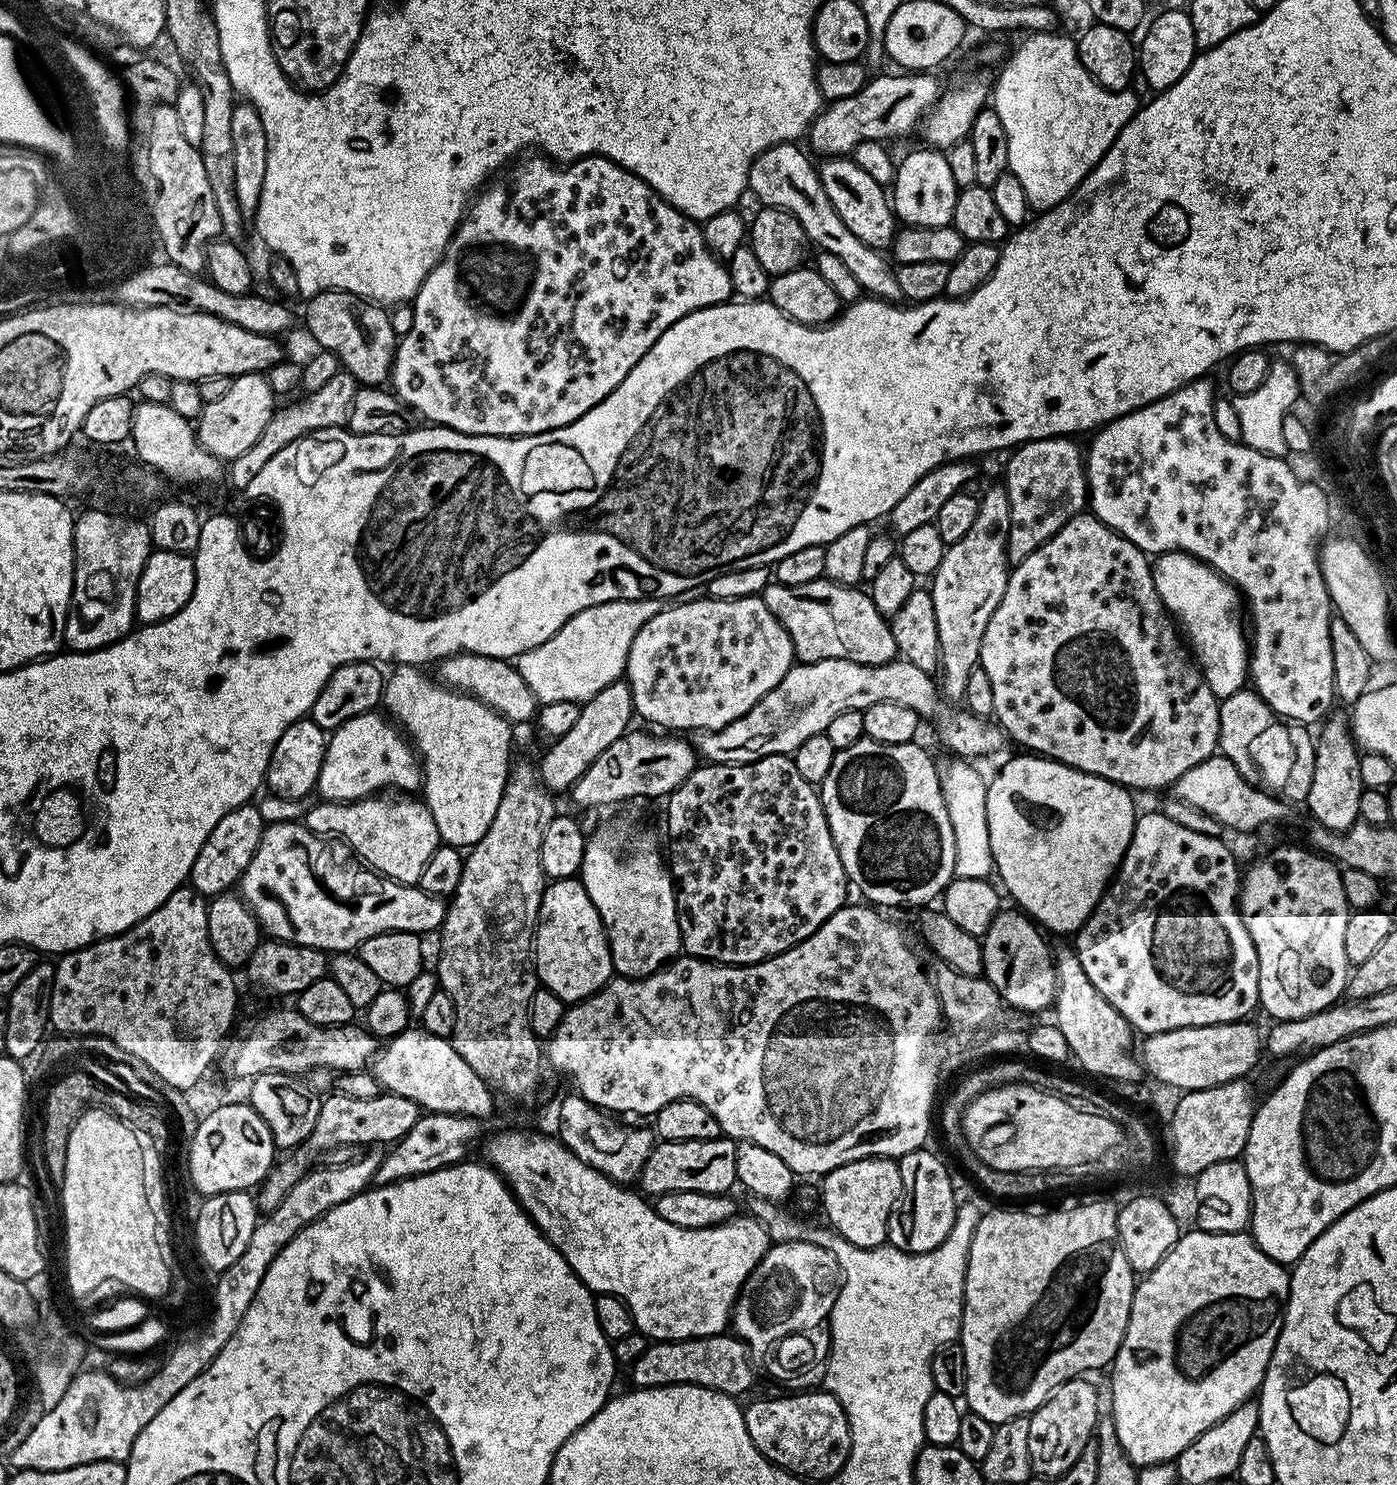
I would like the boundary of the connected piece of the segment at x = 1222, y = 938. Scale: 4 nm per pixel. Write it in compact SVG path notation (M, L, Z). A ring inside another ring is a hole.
M1163 810L1156 812L1141 811L1136 818L1134 834L1130 838L1130 846L1122 858L1115 876L1104 890L1104 895L1096 904L1096 909L1088 915L1088 921L1075 933L1074 951L1078 962L1082 962L1082 970L1086 970L1086 978L1094 982L1094 990L1126 1018L1126 1022L1137 1033L1144 1032L1145 1037L1162 1034L1179 1028L1197 1028L1198 1026L1214 1026L1215 1024L1233 1024L1236 1020L1251 1017L1252 1011L1257 1011L1260 1003L1258 990L1258 956L1246 926L1240 917L1238 907L1238 868L1232 852L1223 844L1220 836L1198 834L1198 830L1190 830L1174 822Z

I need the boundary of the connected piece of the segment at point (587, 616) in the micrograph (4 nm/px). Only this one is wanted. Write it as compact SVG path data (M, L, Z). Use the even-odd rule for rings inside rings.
M660 598L615 600L590 606L569 618L546 642L515 657L515 666L537 701L580 704L624 676L634 634L665 606Z

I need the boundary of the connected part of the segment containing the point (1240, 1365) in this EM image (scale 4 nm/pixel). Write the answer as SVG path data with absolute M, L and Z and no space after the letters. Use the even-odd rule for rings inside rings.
M1199 1230L1185 1231L1176 1245L1164 1255L1162 1262L1153 1272L1147 1273L1137 1283L1136 1293L1132 1295L1132 1309L1128 1315L1126 1334L1120 1343L1120 1349L1116 1352L1116 1359L1110 1365L1112 1371L1112 1413L1110 1419L1116 1427L1116 1437L1120 1448L1127 1454L1128 1461L1137 1466L1166 1463L1175 1461L1177 1456L1194 1442L1210 1426L1214 1426L1226 1414L1230 1414L1239 1404L1245 1404L1253 1399L1254 1393L1264 1381L1264 1375L1268 1369L1268 1363L1272 1357L1272 1351L1276 1340L1280 1337L1280 1327L1284 1324L1284 1310L1288 1303L1288 1282L1290 1272L1287 1267L1274 1262L1256 1245L1255 1240L1247 1231L1241 1232L1201 1232Z

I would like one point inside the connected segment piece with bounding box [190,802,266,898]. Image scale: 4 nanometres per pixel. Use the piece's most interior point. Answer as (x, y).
(224, 856)

